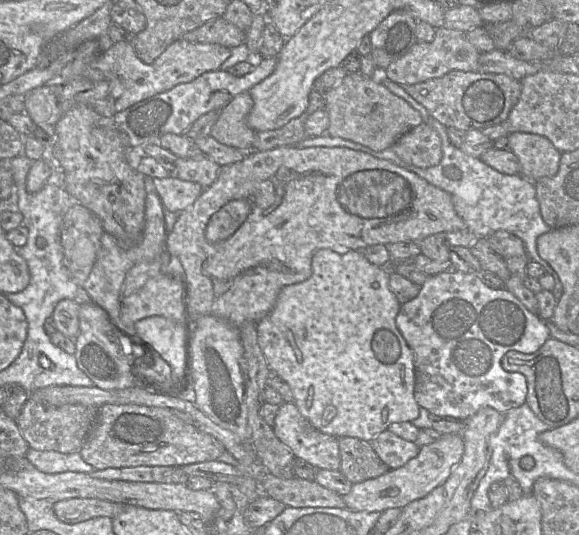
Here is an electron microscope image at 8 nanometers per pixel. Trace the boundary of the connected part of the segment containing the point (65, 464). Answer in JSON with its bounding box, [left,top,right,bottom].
[25,448,95,474]

